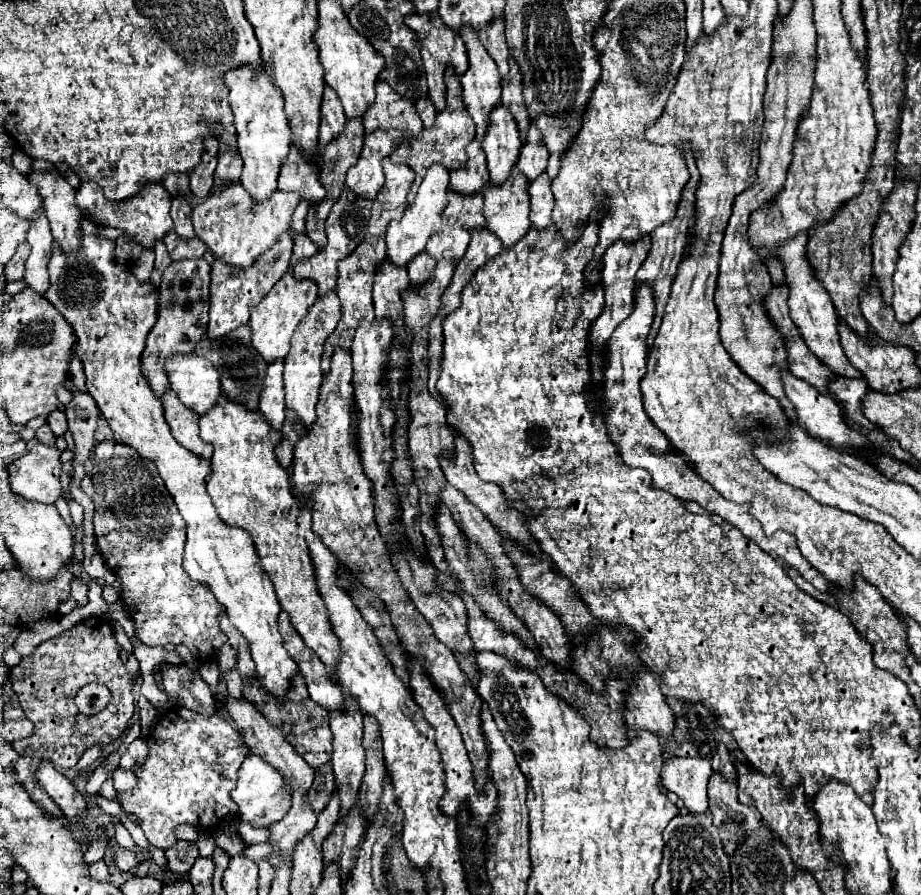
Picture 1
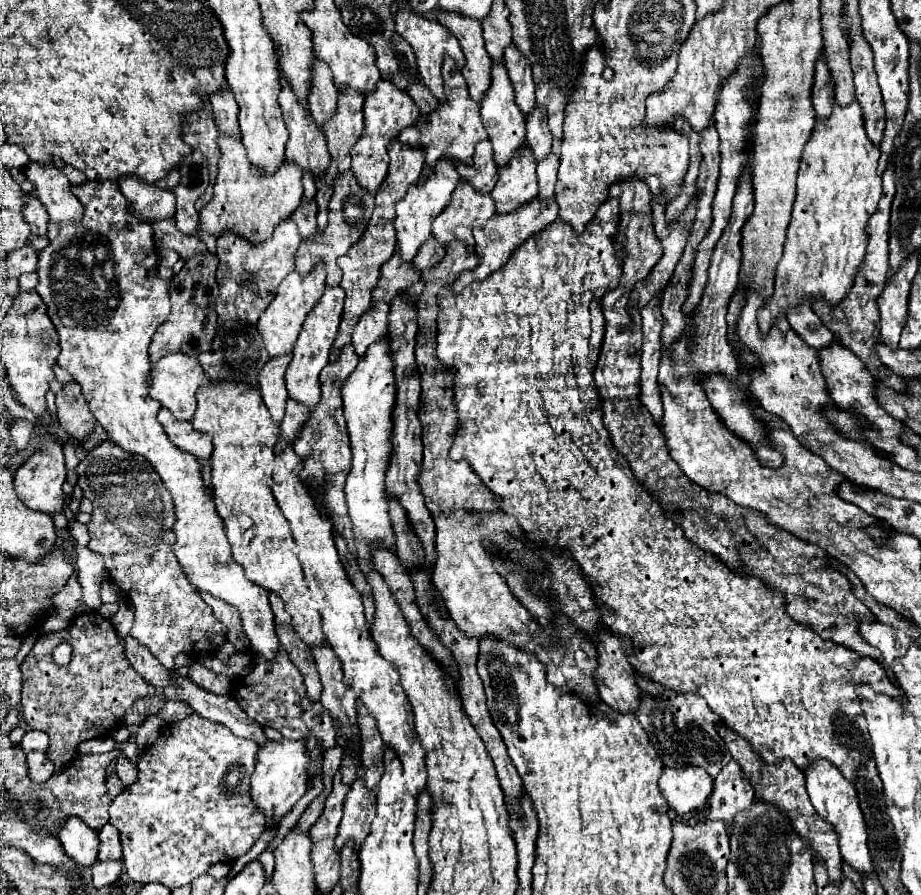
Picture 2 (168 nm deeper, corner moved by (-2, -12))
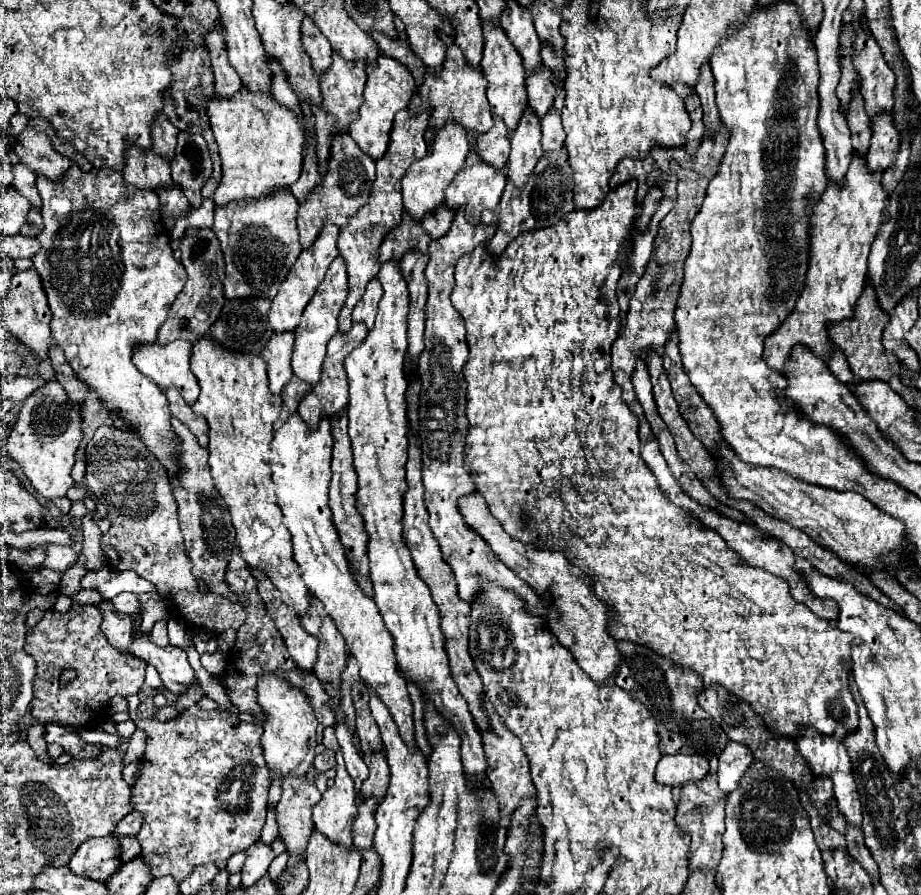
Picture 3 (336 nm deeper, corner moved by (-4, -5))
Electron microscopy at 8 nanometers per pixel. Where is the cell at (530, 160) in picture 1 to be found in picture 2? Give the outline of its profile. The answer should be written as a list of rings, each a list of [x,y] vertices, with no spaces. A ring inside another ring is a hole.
[[[535,106],[535,110],[529,112],[529,118],[527,118],[527,144],[537,162],[549,156],[551,140],[553,136],[545,126],[545,110],[541,110],[541,106]]]

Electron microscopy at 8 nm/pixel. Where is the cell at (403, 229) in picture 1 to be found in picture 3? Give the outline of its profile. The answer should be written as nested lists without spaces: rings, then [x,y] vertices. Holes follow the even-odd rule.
[[[445,123],[437,131],[433,143],[429,145],[427,155],[423,159],[411,163],[407,173],[403,175],[401,183],[403,183],[403,205],[405,205],[405,211],[409,211],[417,219],[421,219],[427,211],[433,211],[435,207],[439,207],[439,203],[443,203],[445,187],[451,183],[451,179],[463,167],[463,163],[467,159],[467,153],[469,153],[467,131],[459,123]]]

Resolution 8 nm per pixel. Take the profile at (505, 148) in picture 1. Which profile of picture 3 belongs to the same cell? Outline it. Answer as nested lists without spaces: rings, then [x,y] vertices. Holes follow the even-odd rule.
[[[483,21],[483,59],[481,59],[481,71],[485,75],[485,79],[489,81],[487,87],[487,99],[491,103],[491,113],[499,115],[507,127],[513,131],[527,107],[527,91],[525,91],[525,67],[523,67],[523,59],[519,55],[519,51],[515,49],[515,45],[507,39],[505,31],[499,29],[495,23]]]

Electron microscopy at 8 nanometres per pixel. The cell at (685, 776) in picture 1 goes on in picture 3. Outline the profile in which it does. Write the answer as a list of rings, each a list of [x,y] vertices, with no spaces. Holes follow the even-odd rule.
[[[663,755],[657,765],[657,783],[683,787],[709,773],[709,761],[703,755]]]

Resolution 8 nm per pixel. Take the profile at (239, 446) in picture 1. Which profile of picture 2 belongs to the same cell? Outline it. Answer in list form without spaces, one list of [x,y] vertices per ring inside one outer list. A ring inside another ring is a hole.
[[[209,382],[197,392],[197,410],[191,424],[197,432],[213,438],[211,482],[217,514],[225,522],[233,558],[245,568],[245,576],[251,582],[279,594],[285,602],[285,610],[291,614],[295,634],[307,646],[323,646],[323,622],[297,560],[293,538],[283,536],[283,524],[277,524],[285,522],[271,490],[273,448],[279,442],[279,426],[269,418],[259,390],[245,384]],[[273,528],[277,530],[273,532]]]

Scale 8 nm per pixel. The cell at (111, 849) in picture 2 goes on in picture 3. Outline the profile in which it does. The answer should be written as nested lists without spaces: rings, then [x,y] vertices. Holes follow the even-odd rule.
[[[133,811],[121,823],[117,823],[115,833],[121,833],[121,835],[137,835],[137,831],[141,829],[141,825],[143,825],[143,815],[139,811]]]

